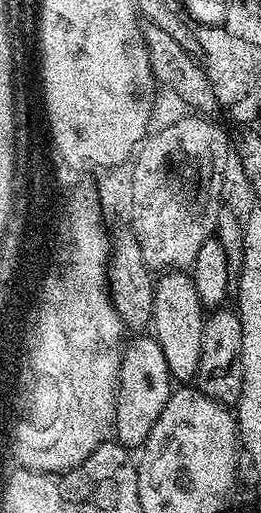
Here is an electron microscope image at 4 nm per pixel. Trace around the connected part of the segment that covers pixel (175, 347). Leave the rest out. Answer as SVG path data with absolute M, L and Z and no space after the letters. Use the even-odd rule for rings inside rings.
M170 270L155 280L156 296L154 297L154 313L151 330L160 343L162 354L166 357L166 365L170 369L173 380L195 380L198 369L198 357L202 353L204 340L204 320L206 309L200 304L198 289L194 289L191 274L183 270Z

